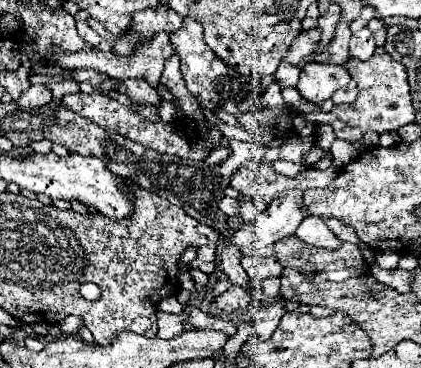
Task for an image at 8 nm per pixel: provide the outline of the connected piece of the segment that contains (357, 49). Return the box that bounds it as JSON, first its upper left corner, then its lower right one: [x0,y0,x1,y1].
[349,27,375,59]

